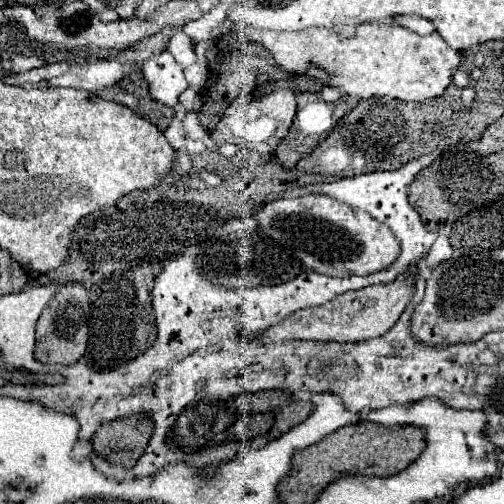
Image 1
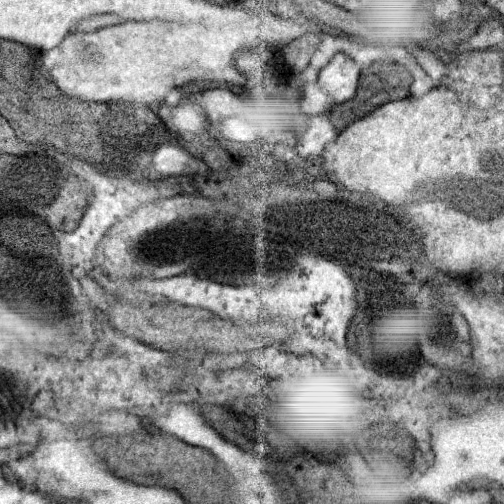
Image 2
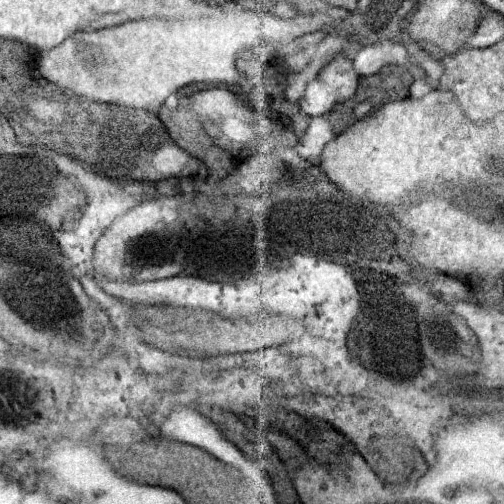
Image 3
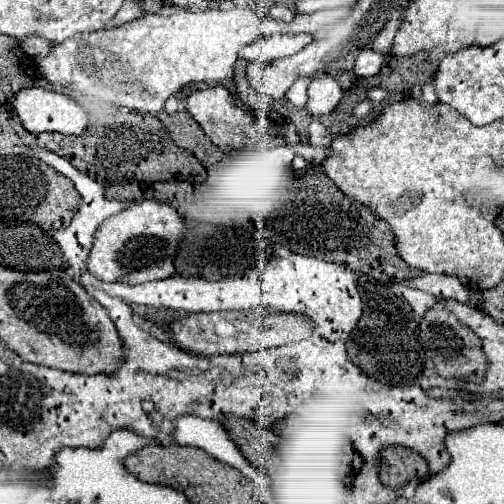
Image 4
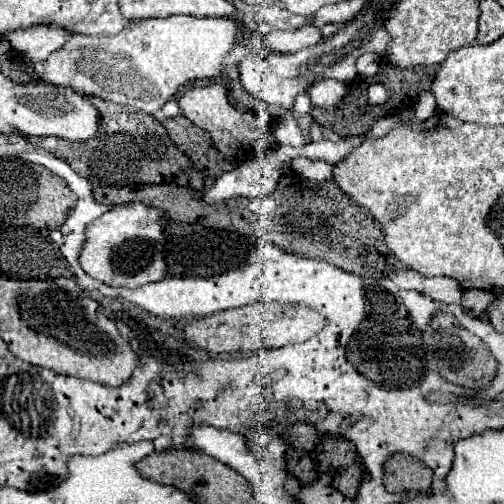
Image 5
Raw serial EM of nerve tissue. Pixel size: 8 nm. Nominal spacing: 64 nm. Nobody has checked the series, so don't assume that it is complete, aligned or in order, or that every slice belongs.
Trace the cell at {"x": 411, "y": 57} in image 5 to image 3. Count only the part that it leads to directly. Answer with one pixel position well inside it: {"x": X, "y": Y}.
{"x": 447, "y": 18}

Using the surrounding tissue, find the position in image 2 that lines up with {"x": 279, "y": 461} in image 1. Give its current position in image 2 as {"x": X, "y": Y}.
{"x": 224, "y": 461}

